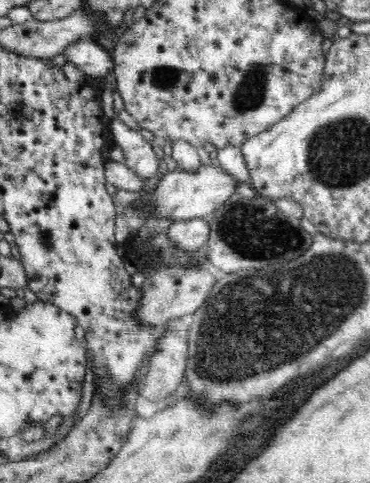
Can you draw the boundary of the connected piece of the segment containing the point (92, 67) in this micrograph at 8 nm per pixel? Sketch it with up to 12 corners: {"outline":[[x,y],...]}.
{"outline":[[95,39],[74,42],[63,54],[87,78],[114,68],[108,46]]}

